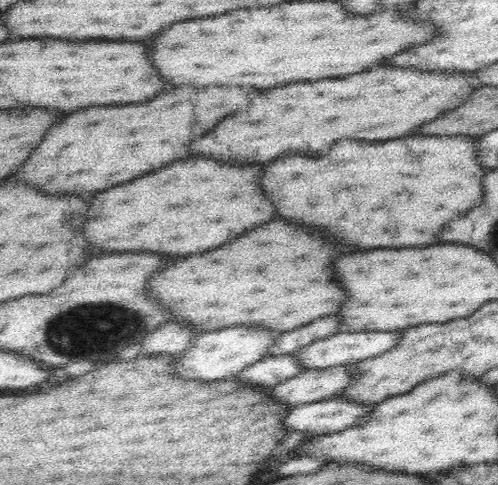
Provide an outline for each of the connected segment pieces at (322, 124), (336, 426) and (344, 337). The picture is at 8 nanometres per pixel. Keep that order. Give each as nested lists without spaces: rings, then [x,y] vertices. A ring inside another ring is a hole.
[[[378,66],[370,72],[336,80],[296,82],[256,96],[250,108],[220,122],[214,132],[190,144],[194,156],[208,156],[232,164],[270,162],[288,152],[318,156],[336,140],[388,140],[410,134],[466,102],[482,81],[474,72],[420,72],[414,68]],[[342,136],[342,138],[340,138]]]
[[[344,398],[296,405],[286,414],[284,426],[306,434],[330,435],[368,418],[372,414],[372,408],[374,405],[355,404]]]
[[[362,331],[362,332],[344,332],[338,333],[322,340],[316,340],[308,346],[304,346],[302,350],[294,352],[294,357],[303,364],[303,368],[320,369],[333,368],[340,365],[356,365],[362,360],[368,360],[374,356],[380,356],[392,348],[396,348],[400,344],[402,331]]]

